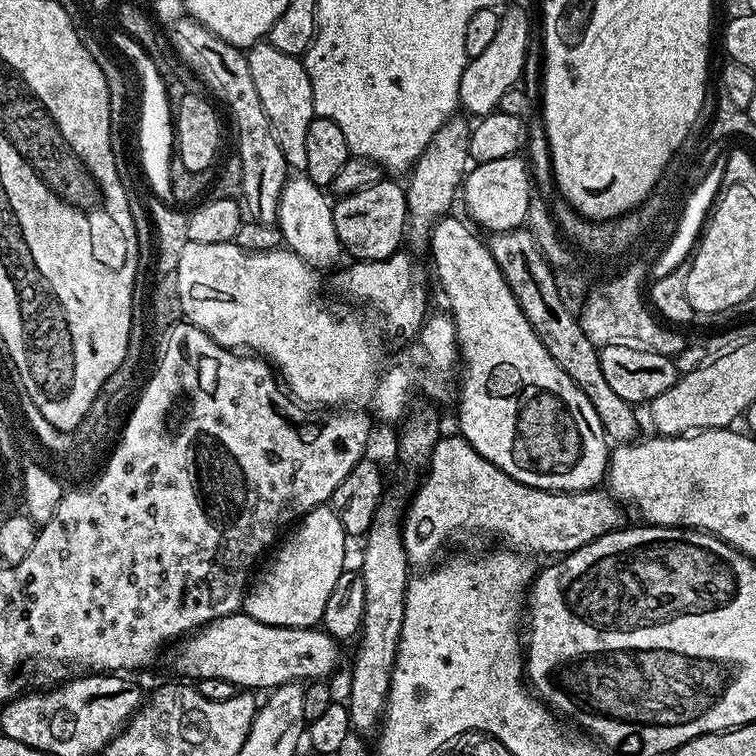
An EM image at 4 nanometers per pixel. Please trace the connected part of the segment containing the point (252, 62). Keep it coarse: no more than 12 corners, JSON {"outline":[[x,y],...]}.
{"outline":[[267,42],[246,55],[289,169],[306,166],[316,116],[303,59]]}

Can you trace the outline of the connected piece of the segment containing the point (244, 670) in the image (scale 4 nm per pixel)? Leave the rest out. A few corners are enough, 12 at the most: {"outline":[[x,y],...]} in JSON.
{"outline":[[243,610],[191,633],[178,671],[240,690],[328,678],[337,641]]}

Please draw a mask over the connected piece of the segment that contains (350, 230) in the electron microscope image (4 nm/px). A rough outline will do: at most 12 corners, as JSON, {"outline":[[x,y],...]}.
{"outline":[[392,178],[333,203],[340,247],[385,260],[406,240],[408,194]]}

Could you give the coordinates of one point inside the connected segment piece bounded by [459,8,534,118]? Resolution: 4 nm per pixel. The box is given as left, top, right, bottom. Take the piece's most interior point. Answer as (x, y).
(487, 76)

